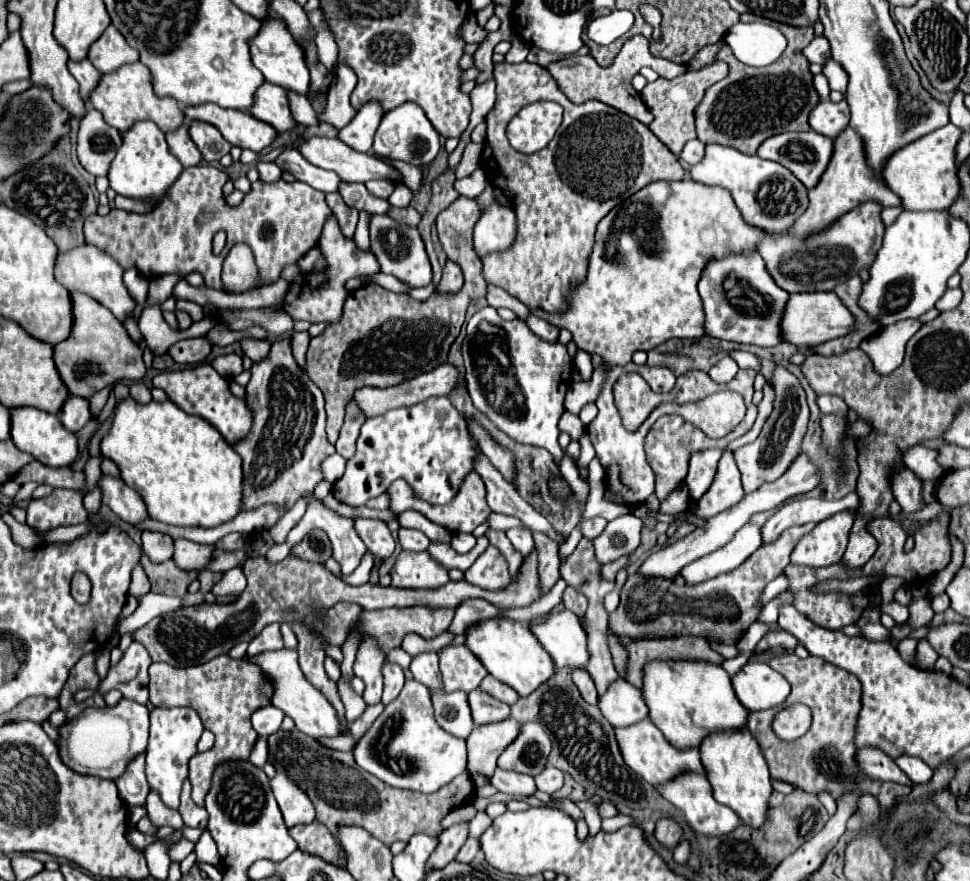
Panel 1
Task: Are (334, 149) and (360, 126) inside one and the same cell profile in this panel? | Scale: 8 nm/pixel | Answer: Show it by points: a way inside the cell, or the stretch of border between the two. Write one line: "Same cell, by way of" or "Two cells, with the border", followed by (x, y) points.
Two cells, with the border (337, 138), (344, 142), (346, 146), (352, 148), (352, 150), (356, 150), (356, 152), (372, 154)

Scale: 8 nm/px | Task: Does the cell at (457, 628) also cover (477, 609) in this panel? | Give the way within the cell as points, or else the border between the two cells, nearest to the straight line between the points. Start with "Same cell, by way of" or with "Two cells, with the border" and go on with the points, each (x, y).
Same cell, by way of (462, 615)

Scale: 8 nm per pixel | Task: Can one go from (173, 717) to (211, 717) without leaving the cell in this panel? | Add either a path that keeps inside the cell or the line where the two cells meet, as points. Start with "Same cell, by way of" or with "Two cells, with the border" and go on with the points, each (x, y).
Two cells, with the border (155, 707), (192, 708), (192, 710), (195, 710), (197, 713), (199, 713), (205, 731)

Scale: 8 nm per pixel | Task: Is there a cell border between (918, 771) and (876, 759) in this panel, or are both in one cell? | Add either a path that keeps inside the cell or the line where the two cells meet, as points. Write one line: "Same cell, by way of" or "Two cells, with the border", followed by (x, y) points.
Two cells, with the border (895, 759), (895, 763), (900, 767), (900, 770), (902, 770), (902, 772), (906, 776), (908, 776), (908, 778), (910, 778), (910, 780), (915, 785)

